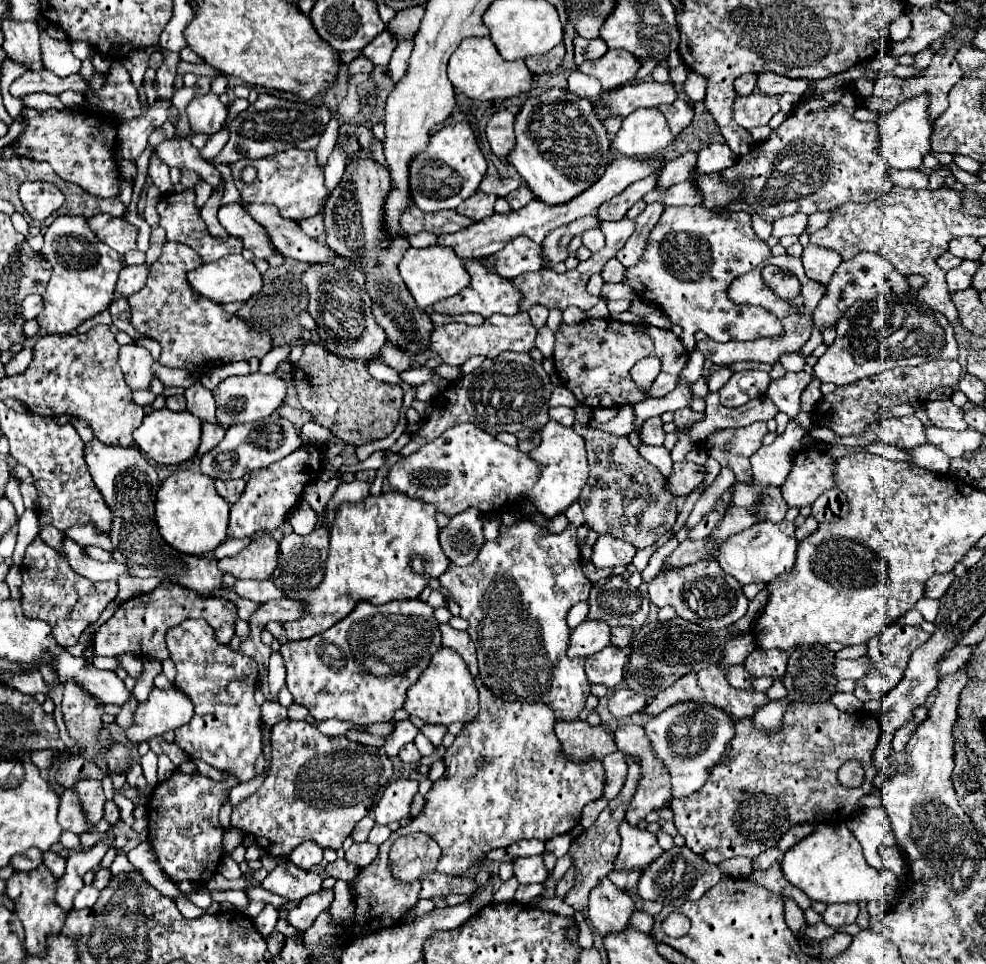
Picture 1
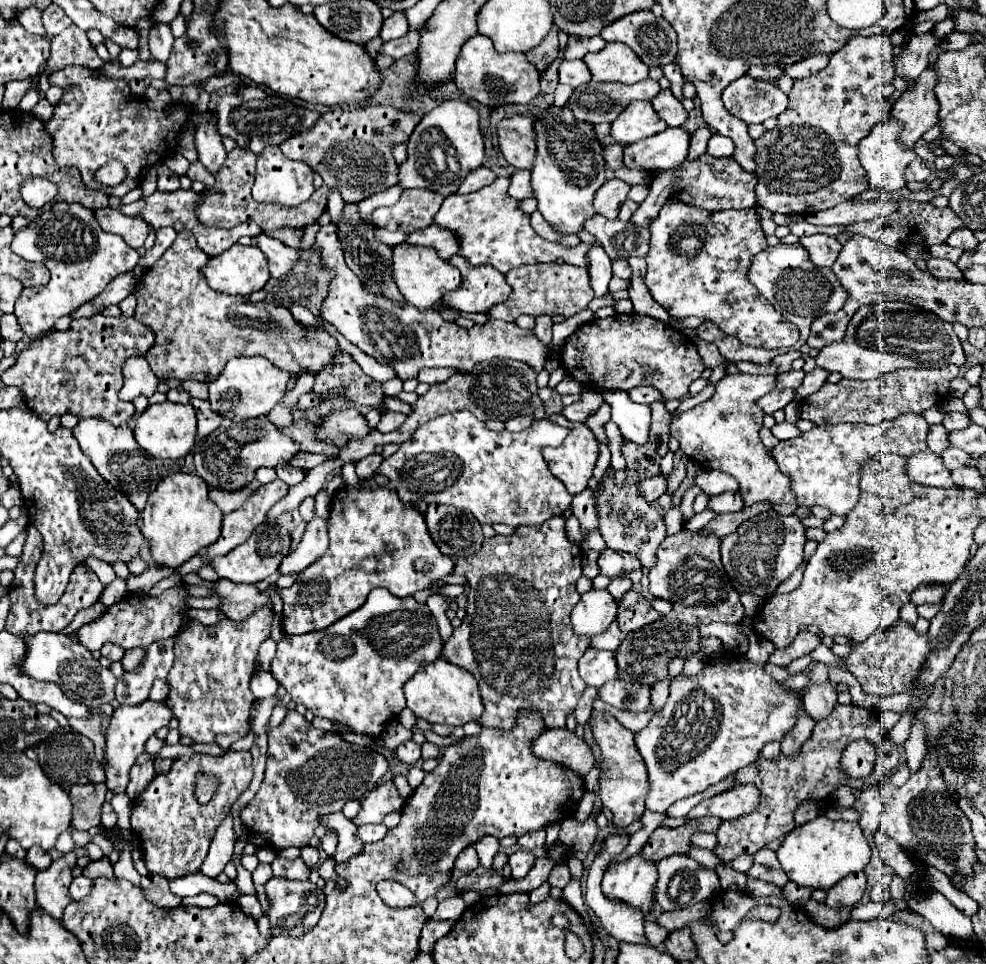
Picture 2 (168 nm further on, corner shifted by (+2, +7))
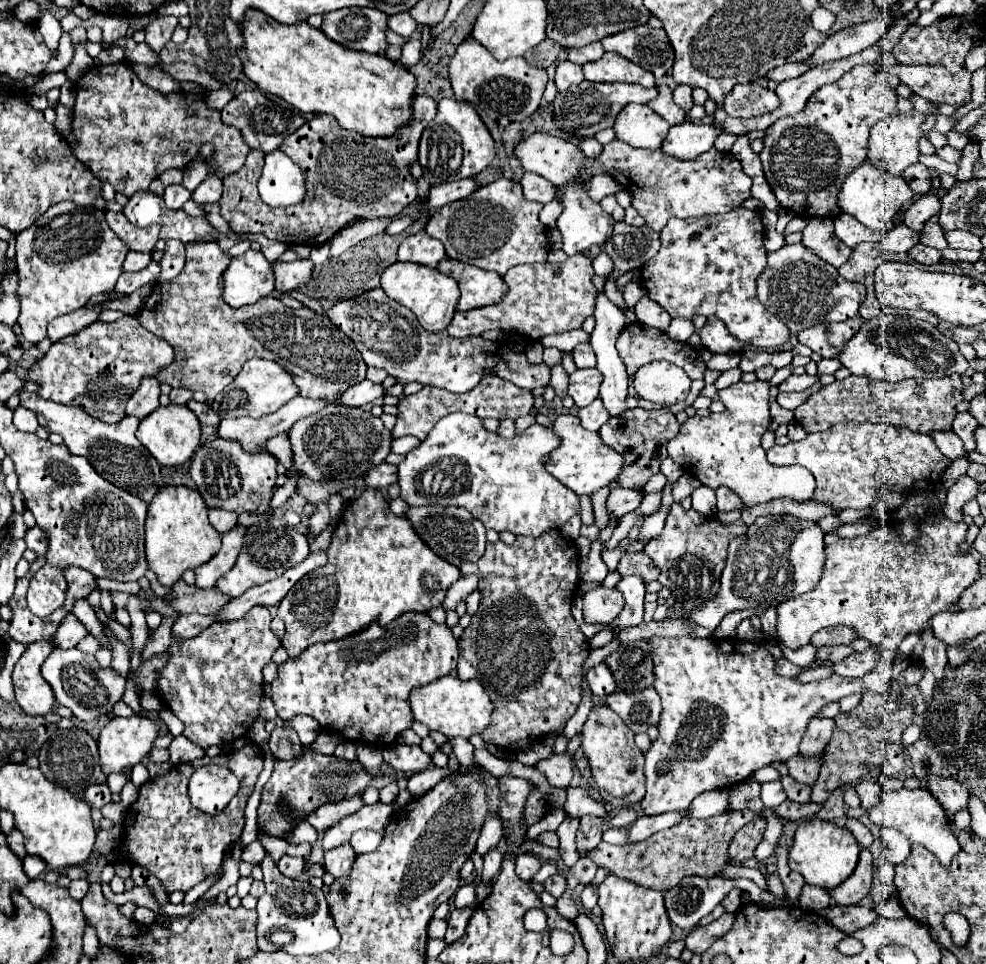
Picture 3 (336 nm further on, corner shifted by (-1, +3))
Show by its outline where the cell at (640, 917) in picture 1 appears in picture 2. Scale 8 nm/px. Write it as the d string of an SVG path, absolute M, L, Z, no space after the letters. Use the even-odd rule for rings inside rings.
M646 918L646 922L644 922L644 934L646 934L646 938L650 940L650 944L660 946L660 944L664 942L664 938L668 936L668 930L662 928L660 924L656 924L654 920Z

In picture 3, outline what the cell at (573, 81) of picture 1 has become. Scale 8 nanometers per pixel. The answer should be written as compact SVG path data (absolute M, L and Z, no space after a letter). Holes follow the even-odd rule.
M563 60L557 64L555 68L555 78L553 78L555 86L559 92L567 90L571 84L579 84L583 82L583 72L581 72L581 66L579 64L573 64L569 60Z

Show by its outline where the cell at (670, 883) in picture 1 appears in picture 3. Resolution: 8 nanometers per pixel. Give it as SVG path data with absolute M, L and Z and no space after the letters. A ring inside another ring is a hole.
M683 878L679 886L665 892L665 908L671 924L693 930L701 918L723 902L733 886L737 886L737 882L729 878Z

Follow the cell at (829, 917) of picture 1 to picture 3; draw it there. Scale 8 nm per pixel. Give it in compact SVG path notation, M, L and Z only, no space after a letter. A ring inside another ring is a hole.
M861 848L859 862L857 862L857 868L853 870L851 878L841 882L833 890L833 900L837 906L857 904L871 892L871 884L873 884L873 866L871 864L873 864L873 856L871 856L869 848Z

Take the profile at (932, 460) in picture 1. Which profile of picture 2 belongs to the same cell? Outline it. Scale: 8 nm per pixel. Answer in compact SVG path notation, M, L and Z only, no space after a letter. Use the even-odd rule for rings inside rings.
M948 446L944 452L942 452L942 462L946 468L954 470L954 468L960 468L960 466L966 466L970 460L968 454L964 454L962 450L956 450L954 446Z

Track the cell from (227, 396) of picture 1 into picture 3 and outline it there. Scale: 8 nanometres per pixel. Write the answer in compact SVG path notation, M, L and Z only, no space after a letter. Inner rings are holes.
M251 358L251 360L247 360L243 364L243 368L237 374L237 378L213 400L211 408L217 414L261 418L261 416L267 416L267 414L277 412L281 406L285 406L297 394L299 394L299 388L295 386L291 374L283 366L279 366L277 362L271 362L271 360Z

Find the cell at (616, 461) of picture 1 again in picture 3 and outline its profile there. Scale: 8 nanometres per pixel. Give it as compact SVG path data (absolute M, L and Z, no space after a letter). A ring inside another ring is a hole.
M631 552L631 554L625 554L619 562L619 574L625 578L625 576L639 576L643 582L651 582L651 580L657 580L659 576L659 568L653 564L651 558L647 558L645 552Z

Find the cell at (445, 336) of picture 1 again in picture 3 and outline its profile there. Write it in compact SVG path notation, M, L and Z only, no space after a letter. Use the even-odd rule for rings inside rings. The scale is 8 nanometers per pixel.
M383 288L369 290L351 300L341 300L327 312L327 316L355 342L367 366L383 368L405 384L421 382L423 386L437 386L449 392L467 392L479 384L485 376L485 368L495 368L497 376L527 390L547 386L551 380L551 370L545 364L533 366L527 362L525 354L515 354L497 342L483 340L481 336L451 338L447 332L427 334L427 330L415 322L415 314L387 298Z

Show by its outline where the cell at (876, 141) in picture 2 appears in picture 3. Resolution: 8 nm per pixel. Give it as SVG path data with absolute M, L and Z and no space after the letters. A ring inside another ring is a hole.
M863 162L863 166L859 166L851 176L847 176L841 192L837 194L837 204L841 212L853 216L873 232L891 230L895 226L897 214L905 206L909 206L911 200L913 200L913 192L903 178L891 178L889 174L879 174L879 170L867 166L867 162Z

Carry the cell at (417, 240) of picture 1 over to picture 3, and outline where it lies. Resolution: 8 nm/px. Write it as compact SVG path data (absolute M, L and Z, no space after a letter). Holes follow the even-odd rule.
M329 242L319 246L312 246L309 259L314 265L323 264L328 260Z

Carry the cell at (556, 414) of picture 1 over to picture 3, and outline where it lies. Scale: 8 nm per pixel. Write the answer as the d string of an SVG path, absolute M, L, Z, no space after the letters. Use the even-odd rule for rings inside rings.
M597 398L595 402L591 402L591 406L581 408L581 410L577 412L577 416L581 418L581 426L583 426L583 428L595 430L595 432L611 418L611 414L605 410L605 406L603 406L603 402L601 402L599 398Z

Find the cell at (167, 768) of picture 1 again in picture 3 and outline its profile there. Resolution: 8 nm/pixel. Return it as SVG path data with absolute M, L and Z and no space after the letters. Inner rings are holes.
M163 709L159 712L160 718L168 726L170 733L176 737L181 735L184 730L184 724L169 709Z

